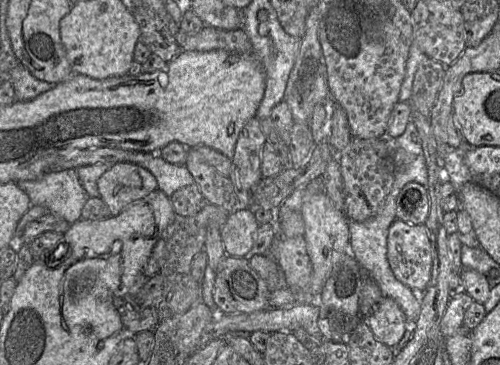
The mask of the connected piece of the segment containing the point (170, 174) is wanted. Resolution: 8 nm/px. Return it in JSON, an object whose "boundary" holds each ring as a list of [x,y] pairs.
{"boundary":[[[133,151],[129,162],[149,170],[157,180],[157,189],[170,197],[175,191],[194,183],[185,165],[171,164],[158,153]]]}

